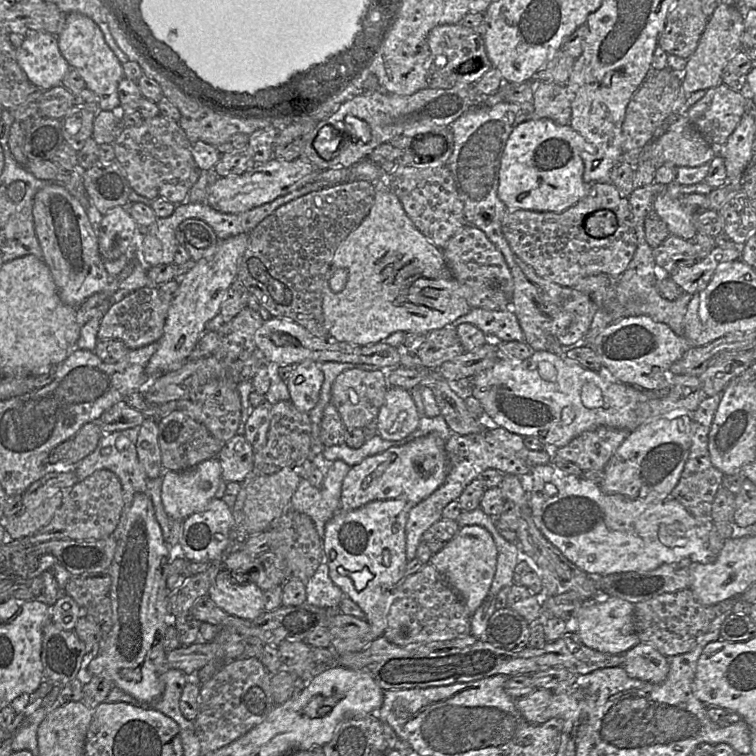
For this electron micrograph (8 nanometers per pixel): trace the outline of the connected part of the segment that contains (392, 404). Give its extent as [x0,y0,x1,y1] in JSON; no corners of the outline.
[376,387,420,441]

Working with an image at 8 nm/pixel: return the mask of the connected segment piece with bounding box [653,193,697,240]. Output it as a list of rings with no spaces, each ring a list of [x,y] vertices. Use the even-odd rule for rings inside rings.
[[[658,194],[653,200],[653,209],[666,223],[671,235],[691,240],[697,233],[694,215],[685,210],[679,198]]]

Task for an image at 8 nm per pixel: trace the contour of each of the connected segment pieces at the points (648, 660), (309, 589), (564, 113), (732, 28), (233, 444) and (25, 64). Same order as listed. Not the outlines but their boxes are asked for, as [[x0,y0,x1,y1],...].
[[622,643,668,684],[305,562,347,608],[532,83,571,126],[682,2,744,94],[218,433,254,482],[16,33,70,91]]

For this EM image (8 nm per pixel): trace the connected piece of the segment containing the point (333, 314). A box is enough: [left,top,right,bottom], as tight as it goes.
[322,179,471,346]

